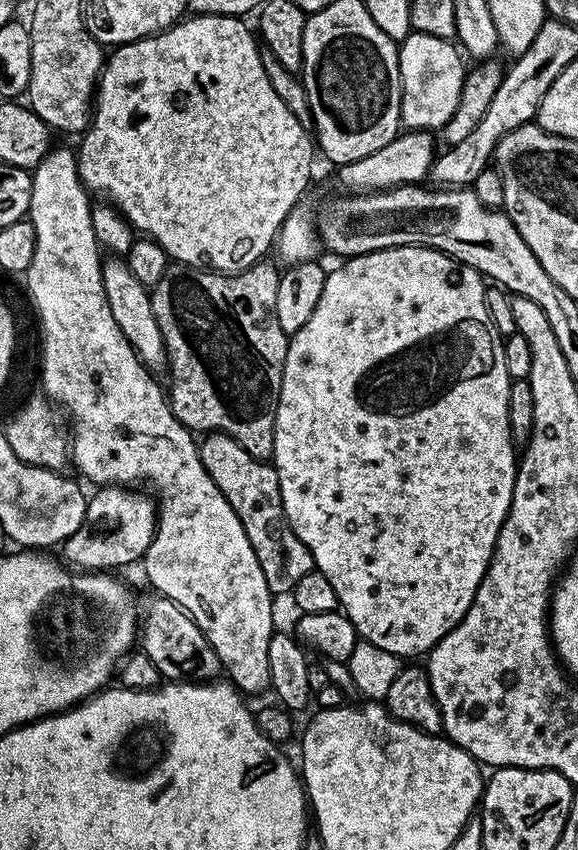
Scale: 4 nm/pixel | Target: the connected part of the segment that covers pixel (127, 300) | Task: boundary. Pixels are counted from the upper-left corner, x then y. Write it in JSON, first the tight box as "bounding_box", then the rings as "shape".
{"bounding_box":[102,258,168,374],"shape":[[[108,258],[102,264],[102,286],[106,286],[106,302],[110,302],[110,314],[118,322],[118,330],[130,342],[136,356],[153,374],[160,374],[168,367],[168,351],[162,332],[158,330],[158,318],[154,318],[154,306],[149,289],[144,287],[134,274],[130,274],[127,263],[120,258]]]}

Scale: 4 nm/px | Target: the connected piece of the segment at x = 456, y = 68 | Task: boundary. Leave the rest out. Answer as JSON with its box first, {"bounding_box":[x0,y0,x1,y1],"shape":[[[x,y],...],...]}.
{"bounding_box":[399,31,466,130],"shape":[[[412,31],[406,39],[399,41],[400,49],[400,123],[408,130],[440,130],[456,113],[458,98],[466,75],[466,64],[460,61],[462,52],[452,40],[434,38],[430,34]]]}

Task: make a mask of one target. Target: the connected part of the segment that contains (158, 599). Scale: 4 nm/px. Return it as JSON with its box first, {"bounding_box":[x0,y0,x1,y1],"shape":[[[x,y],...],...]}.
{"bounding_box":[138,595,221,682],"shape":[[[153,595],[153,600],[142,604],[142,619],[138,624],[138,644],[150,662],[158,666],[161,677],[176,682],[187,678],[192,682],[212,682],[221,675],[220,659],[210,646],[206,634],[193,622],[192,617],[165,596]]]}

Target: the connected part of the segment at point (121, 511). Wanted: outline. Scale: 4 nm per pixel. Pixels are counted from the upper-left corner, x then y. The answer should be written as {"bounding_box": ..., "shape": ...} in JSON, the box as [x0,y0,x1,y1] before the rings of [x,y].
{"bounding_box":[62,486,158,573],"shape":[[[100,486],[95,489],[96,493],[88,496],[86,514],[82,518],[82,526],[65,540],[62,545],[62,560],[65,565],[76,570],[86,572],[103,573],[105,570],[116,570],[112,568],[124,568],[127,564],[139,561],[148,552],[150,542],[156,533],[156,518],[158,515],[157,505],[151,495],[143,496],[140,490],[133,490],[128,486]]]}

